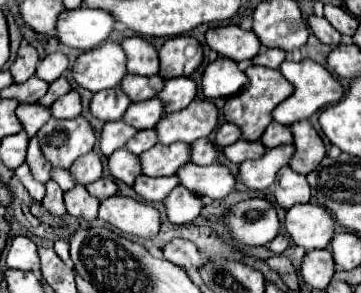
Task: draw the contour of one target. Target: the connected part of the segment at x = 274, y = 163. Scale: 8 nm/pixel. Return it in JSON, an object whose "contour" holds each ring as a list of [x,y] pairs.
{"contour":[[[293,144],[277,146],[267,150],[261,158],[257,160],[245,160],[239,166],[239,178],[241,182],[251,188],[251,190],[265,190],[273,184],[275,174],[279,168],[287,166],[289,158],[293,156]]]}

